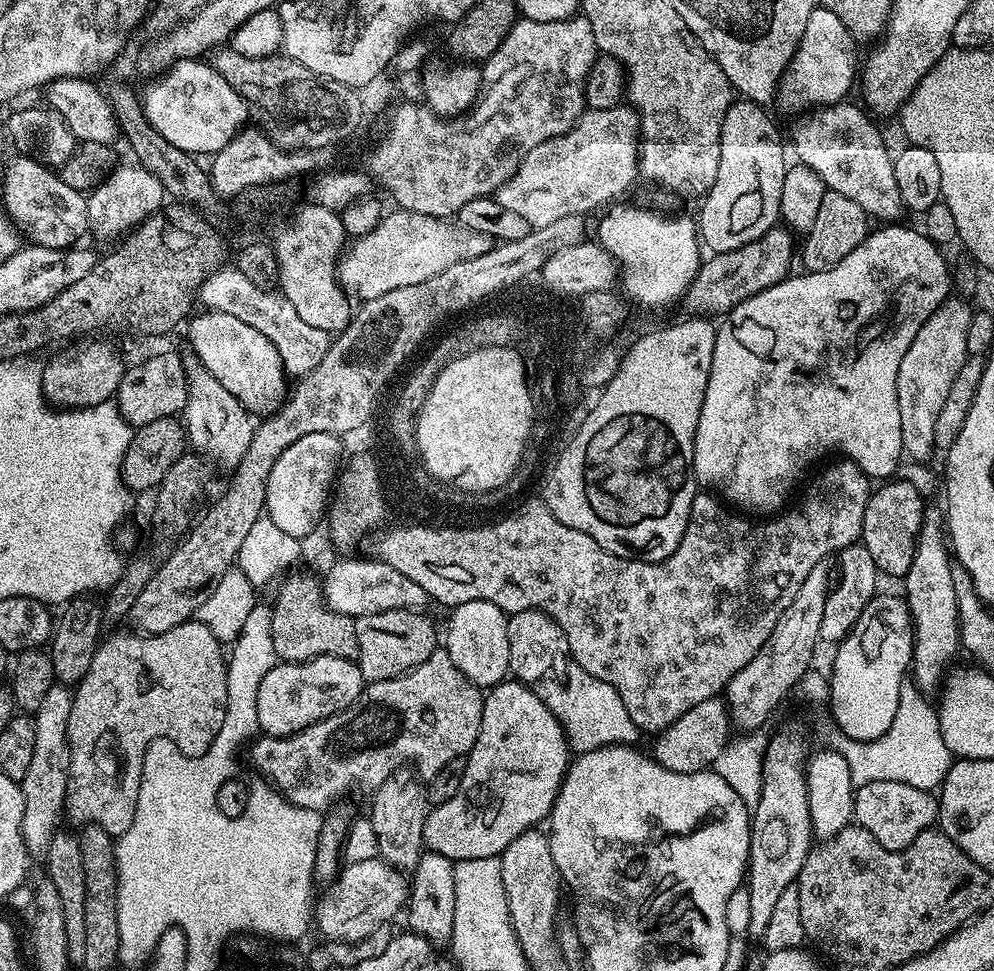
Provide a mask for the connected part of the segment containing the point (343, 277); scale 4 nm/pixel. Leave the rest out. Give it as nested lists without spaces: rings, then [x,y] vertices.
[[[392,210],[389,216],[388,214],[389,212],[381,215],[377,225],[369,233],[355,237],[338,261],[338,279],[349,297],[356,299],[357,296],[357,301],[363,302],[402,286],[414,286],[415,283],[425,282],[439,272],[452,268],[459,260],[469,260],[476,255],[486,254],[494,245],[492,237],[463,228],[461,224],[448,218],[403,210]]]

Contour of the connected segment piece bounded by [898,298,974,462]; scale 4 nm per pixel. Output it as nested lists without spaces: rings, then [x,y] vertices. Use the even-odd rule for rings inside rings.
[[[949,298],[926,318],[922,330],[910,342],[902,366],[898,366],[898,414],[902,418],[902,442],[905,453],[913,461],[924,462],[934,452],[934,422],[938,422],[938,410],[958,378],[958,370],[968,361],[966,333],[970,331],[970,318],[974,308],[964,298]]]

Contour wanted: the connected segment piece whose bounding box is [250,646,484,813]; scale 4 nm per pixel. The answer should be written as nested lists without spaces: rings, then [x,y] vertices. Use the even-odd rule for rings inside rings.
[[[437,647],[418,667],[389,680],[373,680],[361,692],[349,708],[328,716],[322,722],[306,726],[306,730],[293,736],[265,736],[253,739],[252,764],[263,779],[299,808],[309,808],[323,813],[331,809],[335,800],[347,792],[375,793],[386,781],[393,779],[403,764],[413,764],[415,775],[430,781],[442,766],[460,757],[467,757],[474,742],[480,737],[484,696],[481,689],[464,677],[462,670],[454,666],[447,647]]]

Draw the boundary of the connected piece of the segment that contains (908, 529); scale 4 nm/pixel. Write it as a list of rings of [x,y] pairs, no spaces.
[[[899,478],[889,479],[881,483],[880,488],[868,497],[866,514],[862,518],[860,540],[870,550],[870,558],[874,558],[877,569],[888,576],[903,578],[910,570],[910,562],[914,562],[914,550],[918,542],[918,534],[922,526],[926,498],[910,482]]]

